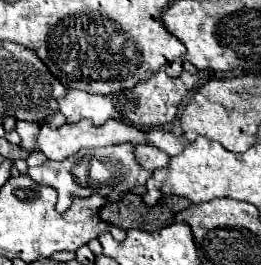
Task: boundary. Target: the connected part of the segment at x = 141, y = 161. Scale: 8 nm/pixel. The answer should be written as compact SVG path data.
M136 145L134 147L134 157L136 157L138 165L148 169L148 171L154 171L158 167L166 167L166 163L170 159L164 151L160 151L152 145Z

